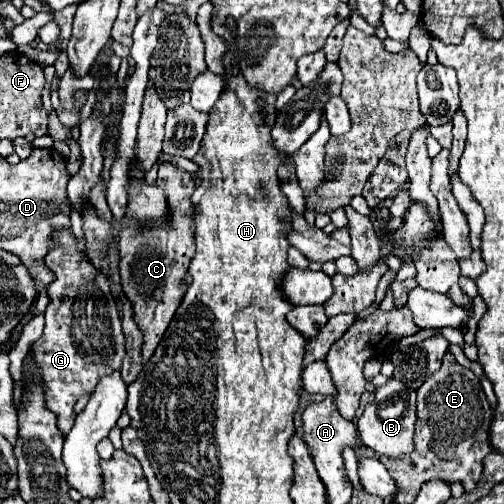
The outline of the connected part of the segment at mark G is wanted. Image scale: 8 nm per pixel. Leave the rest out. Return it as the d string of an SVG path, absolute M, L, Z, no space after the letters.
M69 228L55 232L53 236L55 248L47 254L47 266L55 272L55 282L47 286L49 292L49 306L45 312L45 330L43 336L33 344L35 360L39 364L39 374L43 374L43 392L45 392L45 404L51 412L57 416L57 426L63 438L73 426L75 412L73 406L83 394L91 394L103 374L109 374L117 368L121 368L123 356L125 356L125 336L119 322L119 310L109 290L109 280L95 270L95 266L87 260L87 256L81 256L75 248L77 240Z

